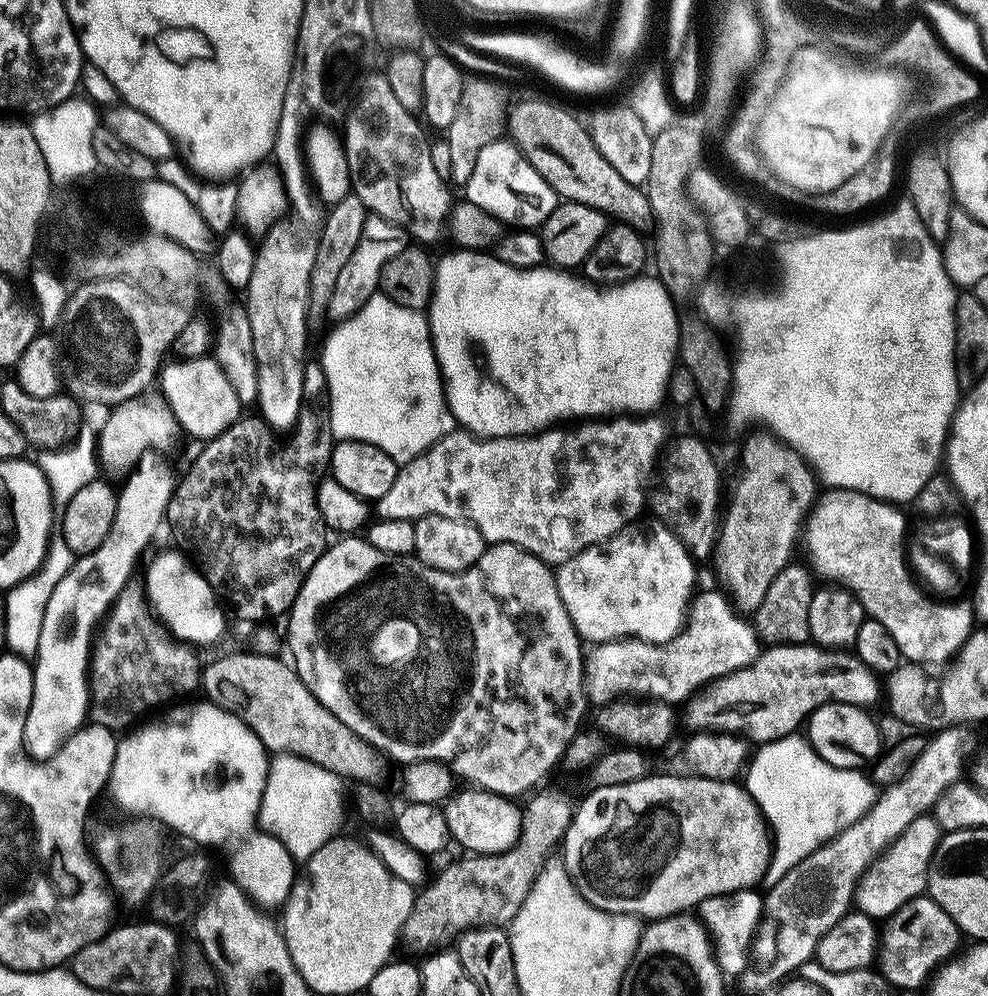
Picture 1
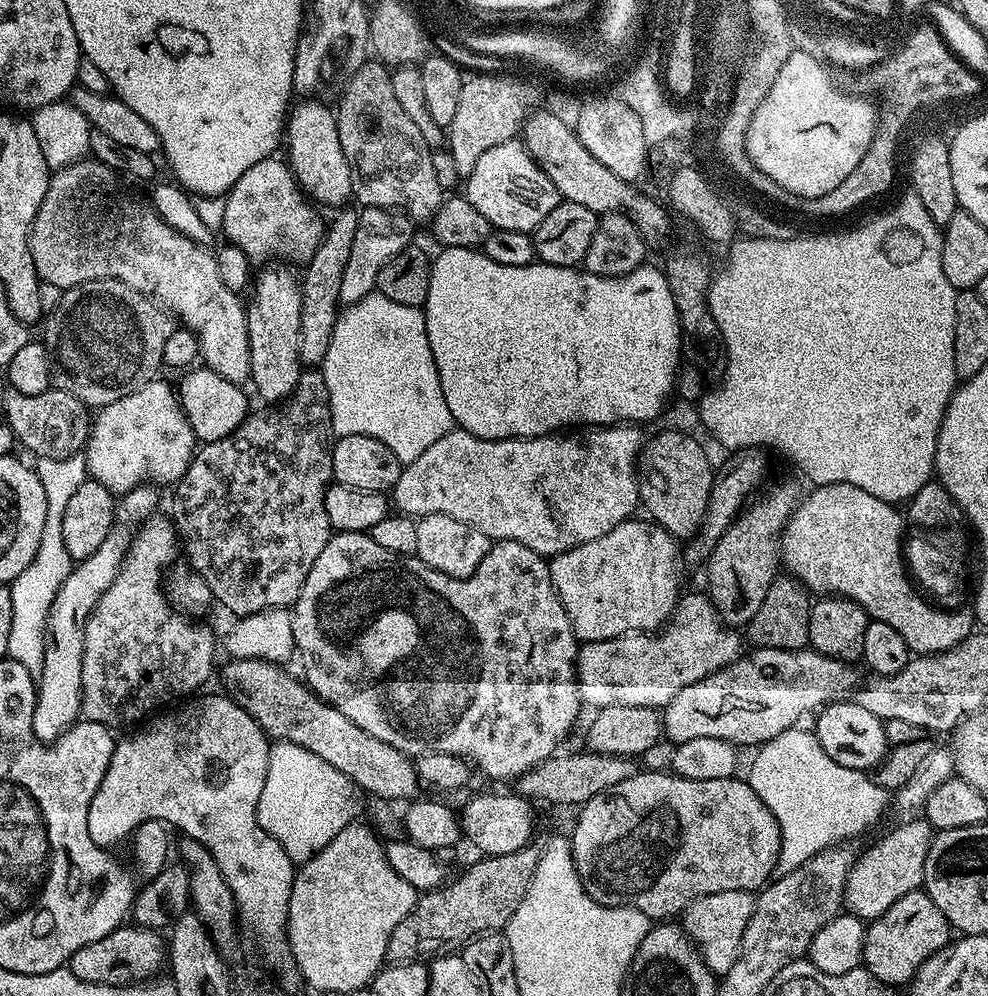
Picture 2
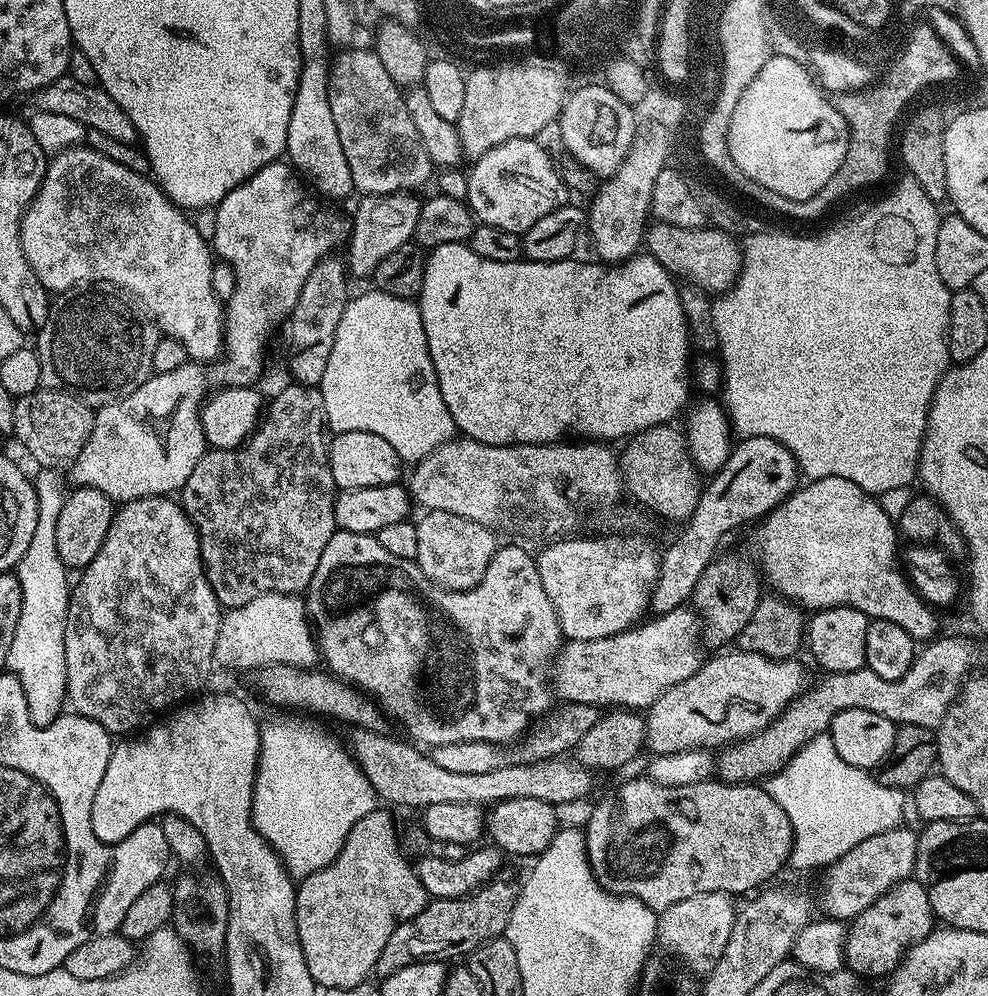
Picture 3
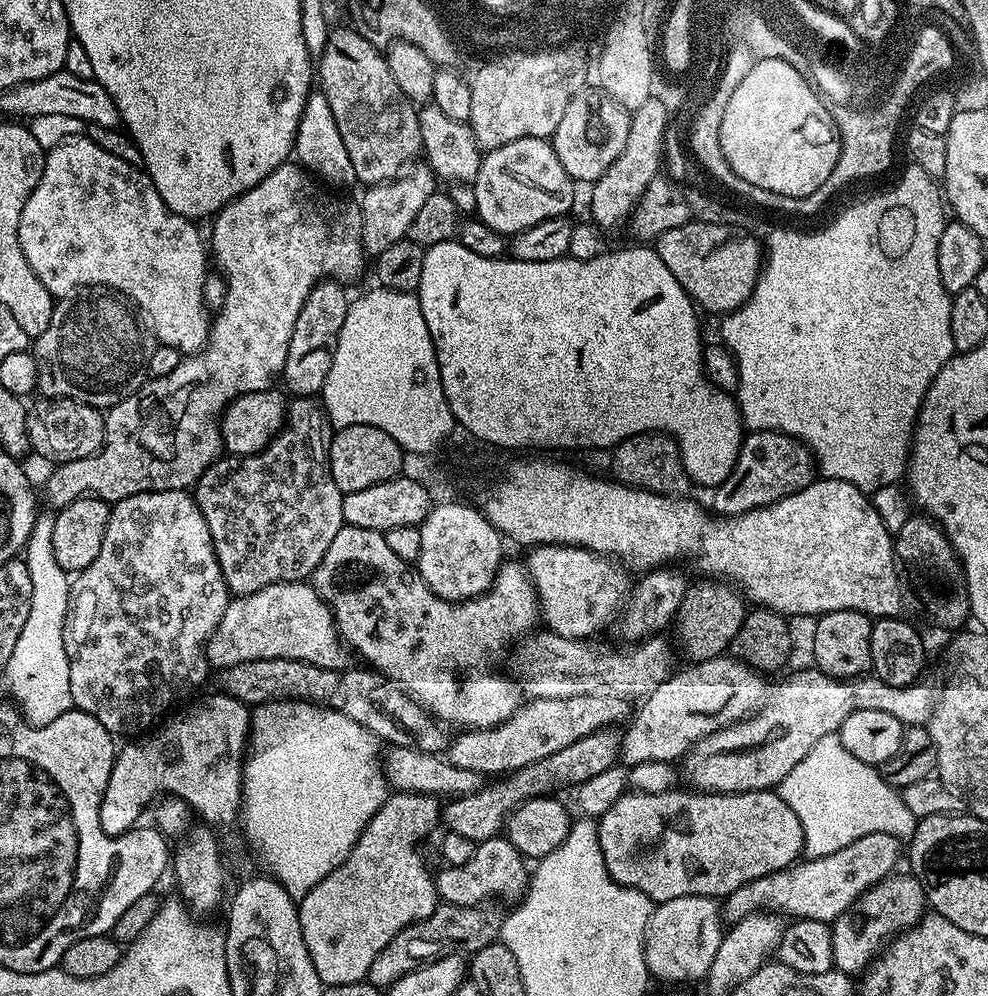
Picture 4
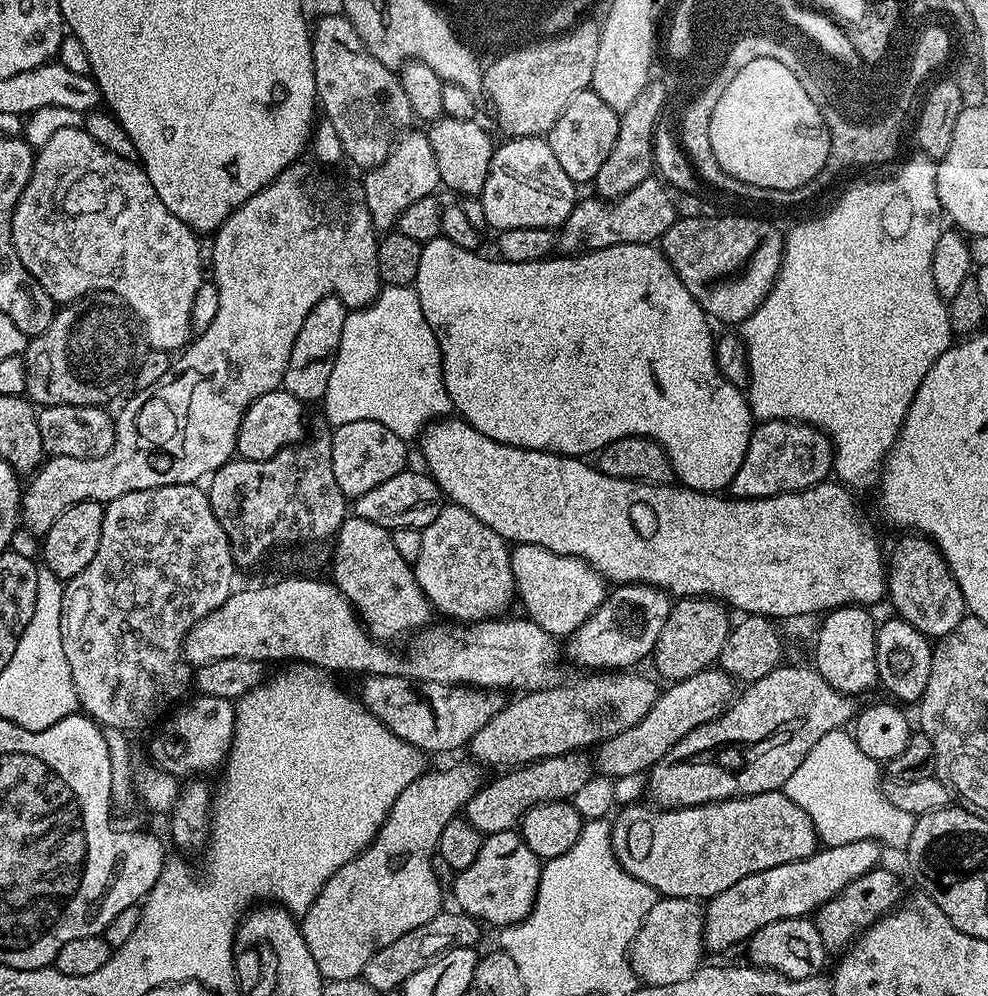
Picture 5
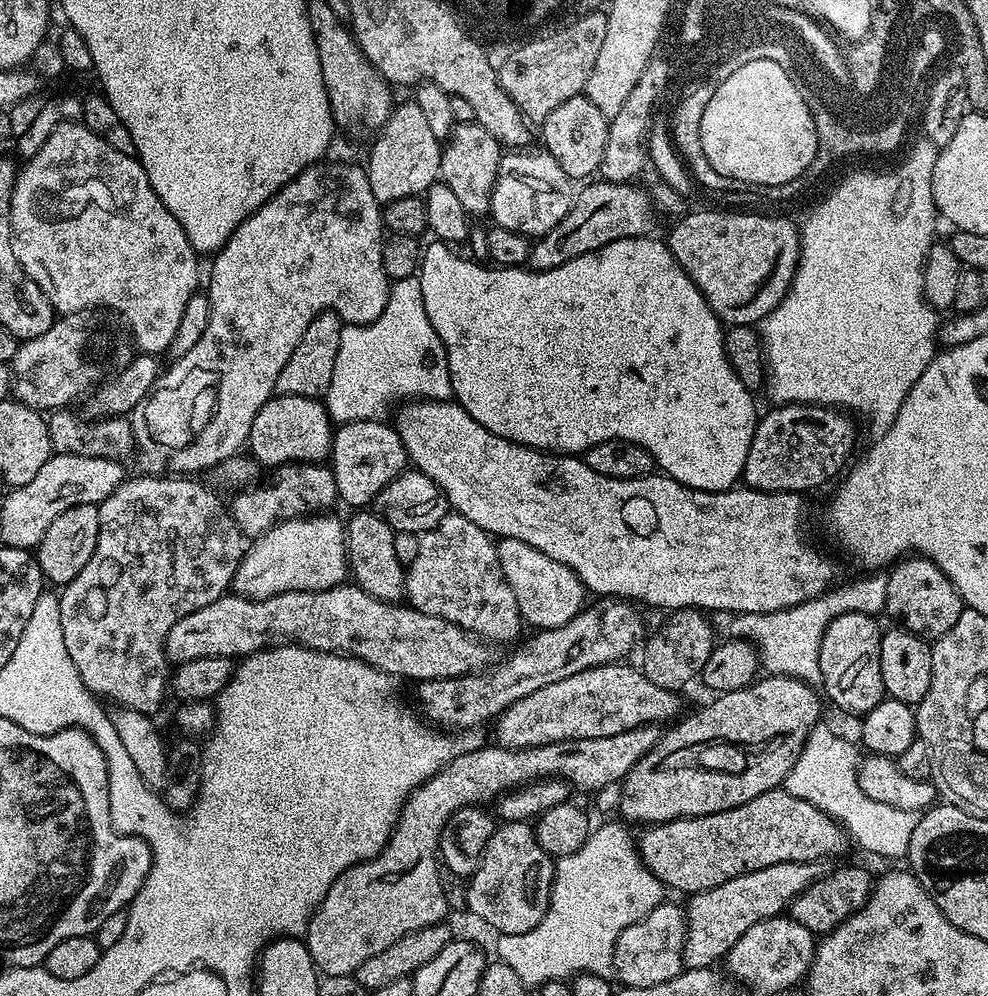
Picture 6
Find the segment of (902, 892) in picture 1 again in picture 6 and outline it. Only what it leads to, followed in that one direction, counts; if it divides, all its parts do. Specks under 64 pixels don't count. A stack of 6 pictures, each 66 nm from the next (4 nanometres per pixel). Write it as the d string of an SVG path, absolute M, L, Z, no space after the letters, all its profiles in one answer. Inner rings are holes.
M782 862L730 878L730 882L722 882L722 886L689 895L686 903L688 936L684 939L685 969L712 968L715 960L723 961L734 942L738 942L738 938L742 938L742 934L746 934L754 922L781 915L795 896L820 879L820 867L816 862Z

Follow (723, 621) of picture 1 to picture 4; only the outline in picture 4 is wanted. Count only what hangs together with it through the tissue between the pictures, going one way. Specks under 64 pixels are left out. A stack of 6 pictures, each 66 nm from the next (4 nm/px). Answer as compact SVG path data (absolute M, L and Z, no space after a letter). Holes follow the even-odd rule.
M536 630L515 645L511 653L511 656L513 655L511 671L515 679L520 681L525 693L532 698L617 696L629 702L640 702L651 696L654 690L658 690L658 686L662 686L662 682L666 682L674 671L672 648L663 638L664 636L660 634L651 635L639 643L625 643L620 646L622 648L615 648L612 644L595 644L597 641L592 638L571 640L562 638L557 632Z

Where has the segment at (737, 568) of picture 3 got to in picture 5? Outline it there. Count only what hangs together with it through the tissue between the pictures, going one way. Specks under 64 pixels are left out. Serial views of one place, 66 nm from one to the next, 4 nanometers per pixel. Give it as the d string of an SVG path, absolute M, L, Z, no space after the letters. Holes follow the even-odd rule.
M707 596L677 599L650 655L650 663L656 667L655 675L661 681L664 679L664 682L675 682L713 667L720 659L722 645L726 643L730 631L728 615L730 612L725 605Z

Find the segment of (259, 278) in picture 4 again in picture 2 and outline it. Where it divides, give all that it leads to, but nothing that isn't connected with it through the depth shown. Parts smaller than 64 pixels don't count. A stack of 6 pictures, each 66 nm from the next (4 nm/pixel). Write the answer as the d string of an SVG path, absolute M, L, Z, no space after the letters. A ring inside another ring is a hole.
M271 155L262 162L254 162L226 194L223 235L228 235L227 243L241 248L252 262L287 248L292 256L310 258L326 231L325 221L320 221L319 214L311 208L313 205L298 187L292 169L283 159L276 159ZM160 379L149 380L138 390L126 394L126 398L118 398L118 402L107 404L95 413L86 445L88 474L91 479L106 486L106 490L114 494L125 494L145 482L154 480L157 480L154 481L157 485L175 485L176 481L184 476L198 447L197 438L192 433L190 422L184 416L173 385L171 388L166 381Z

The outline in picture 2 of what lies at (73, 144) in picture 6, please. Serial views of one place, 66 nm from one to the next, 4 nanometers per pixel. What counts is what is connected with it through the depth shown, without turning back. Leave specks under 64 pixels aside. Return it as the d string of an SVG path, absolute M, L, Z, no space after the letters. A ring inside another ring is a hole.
M88 158L83 162L77 163L75 166L69 166L63 170L56 170L51 173L48 181L48 189L46 190L46 198L42 198L42 206L38 210L38 214L32 223L32 232L28 236L28 245L32 251L32 261L36 267L41 281L45 285L53 284L57 290L73 288L75 284L85 284L91 280L120 280L126 286L130 286L135 292L143 292L147 294L153 301L159 302L183 327L189 328L196 335L196 339L200 341L199 359L203 361L212 371L217 372L222 378L226 378L231 384L241 386L247 385L252 378L252 367L250 366L250 342L248 341L248 314L246 311L245 301L240 301L241 297L230 291L222 283L222 277L218 275L218 266L216 265L216 257L209 251L207 247L196 244L190 238L186 238L178 230L174 230L164 221L161 216L156 215L156 209L151 203L143 204L140 200L131 200L128 196L116 192L122 183L121 177L113 172L111 168L105 164L99 164L97 160Z

